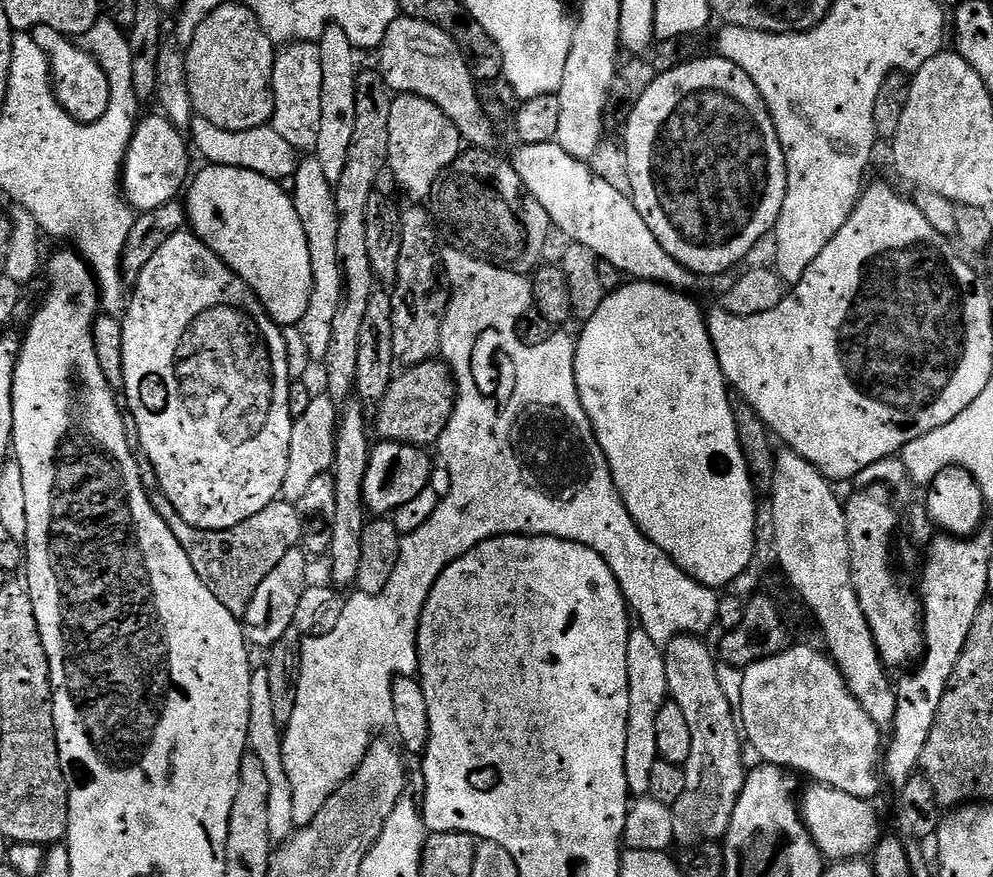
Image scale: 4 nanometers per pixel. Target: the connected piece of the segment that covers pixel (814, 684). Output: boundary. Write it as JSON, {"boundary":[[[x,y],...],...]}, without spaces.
{"boundary":[[[800,644],[789,646],[776,656],[767,656],[765,660],[759,660],[750,665],[749,668],[743,669],[744,677],[742,678],[742,729],[743,735],[752,743],[752,748],[761,757],[759,758],[765,764],[776,764],[785,770],[791,770],[793,773],[801,772],[804,776],[809,776],[809,781],[817,784],[824,784],[827,788],[834,790],[842,790],[842,794],[854,794],[854,798],[859,800],[871,801],[872,795],[880,788],[880,780],[882,784],[882,740],[880,744],[880,736],[882,729],[870,718],[870,714],[866,714],[866,710],[862,710],[860,703],[854,698],[854,694],[848,689],[848,684],[844,681],[844,676],[836,669],[836,663],[832,657],[823,651],[815,652],[812,648]]]}

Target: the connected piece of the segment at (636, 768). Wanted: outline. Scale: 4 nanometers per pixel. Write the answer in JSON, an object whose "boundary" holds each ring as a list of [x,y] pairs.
{"boundary":[[[633,630],[626,646],[628,681],[630,682],[630,718],[626,726],[626,786],[633,797],[647,796],[650,790],[650,770],[654,770],[656,743],[654,742],[654,722],[658,710],[669,699],[666,682],[665,649],[650,634]]]}

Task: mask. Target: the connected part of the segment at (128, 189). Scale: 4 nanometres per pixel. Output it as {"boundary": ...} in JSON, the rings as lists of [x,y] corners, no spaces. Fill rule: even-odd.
{"boundary":[[[163,114],[155,115],[148,117],[145,115],[137,123],[136,129],[132,132],[128,152],[124,155],[122,191],[124,199],[137,213],[149,212],[166,202],[177,199],[190,176],[190,171],[188,172],[189,141],[185,133],[175,128]]]}

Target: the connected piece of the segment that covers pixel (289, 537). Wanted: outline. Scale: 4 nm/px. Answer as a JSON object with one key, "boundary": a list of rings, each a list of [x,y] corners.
{"boundary":[[[159,490],[149,491],[148,497],[158,510],[158,514],[170,526],[174,538],[186,550],[186,558],[190,558],[190,566],[194,566],[194,574],[206,582],[210,594],[230,610],[238,618],[243,618],[250,602],[254,598],[254,590],[262,586],[266,574],[286,558],[286,554],[301,543],[306,532],[306,525],[300,518],[300,509],[295,503],[283,498],[277,498],[266,510],[254,514],[254,518],[246,518],[238,526],[230,530],[202,530],[190,526],[174,506],[166,498],[166,494]]]}

